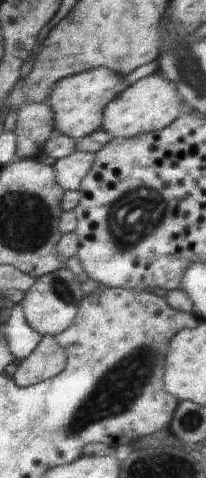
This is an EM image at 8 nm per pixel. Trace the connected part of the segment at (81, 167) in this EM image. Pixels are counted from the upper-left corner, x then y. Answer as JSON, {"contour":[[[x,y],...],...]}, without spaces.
{"contour":[[[78,150],[68,157],[60,158],[52,167],[56,170],[59,184],[65,190],[78,190],[94,160],[95,152]]]}

